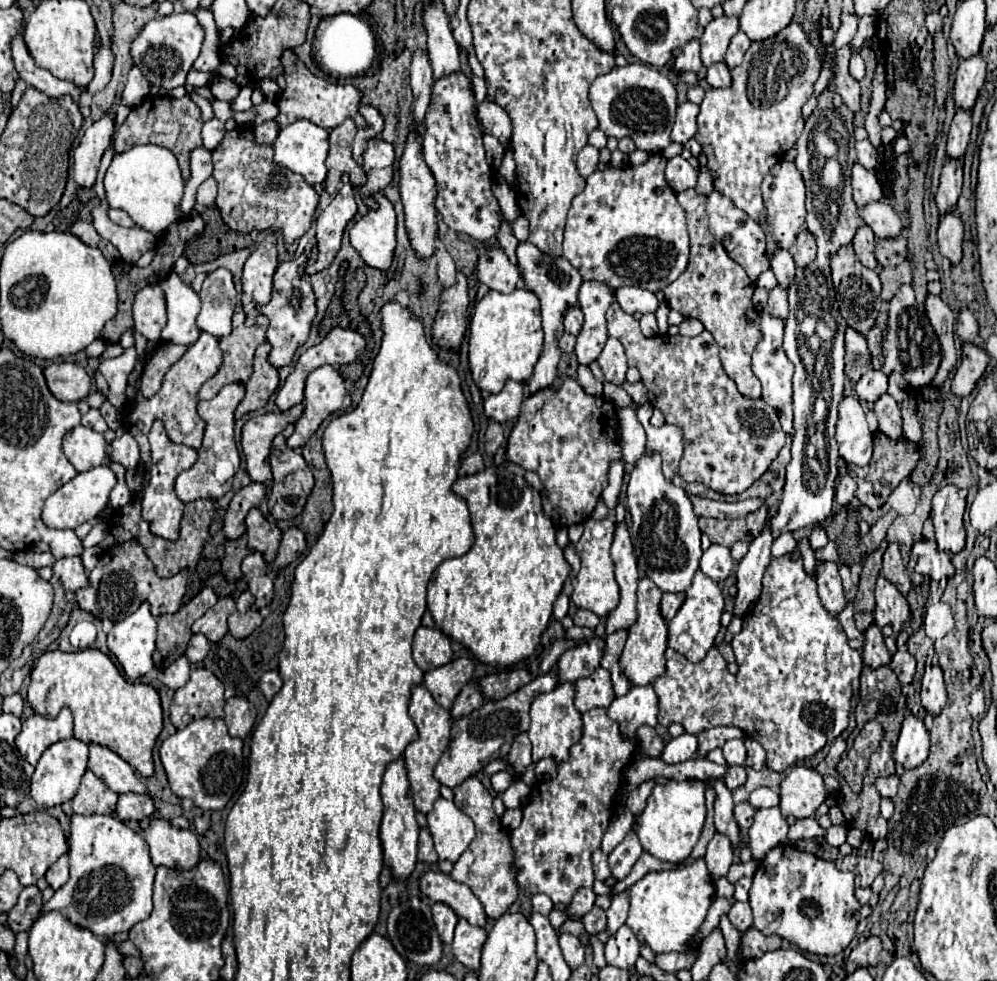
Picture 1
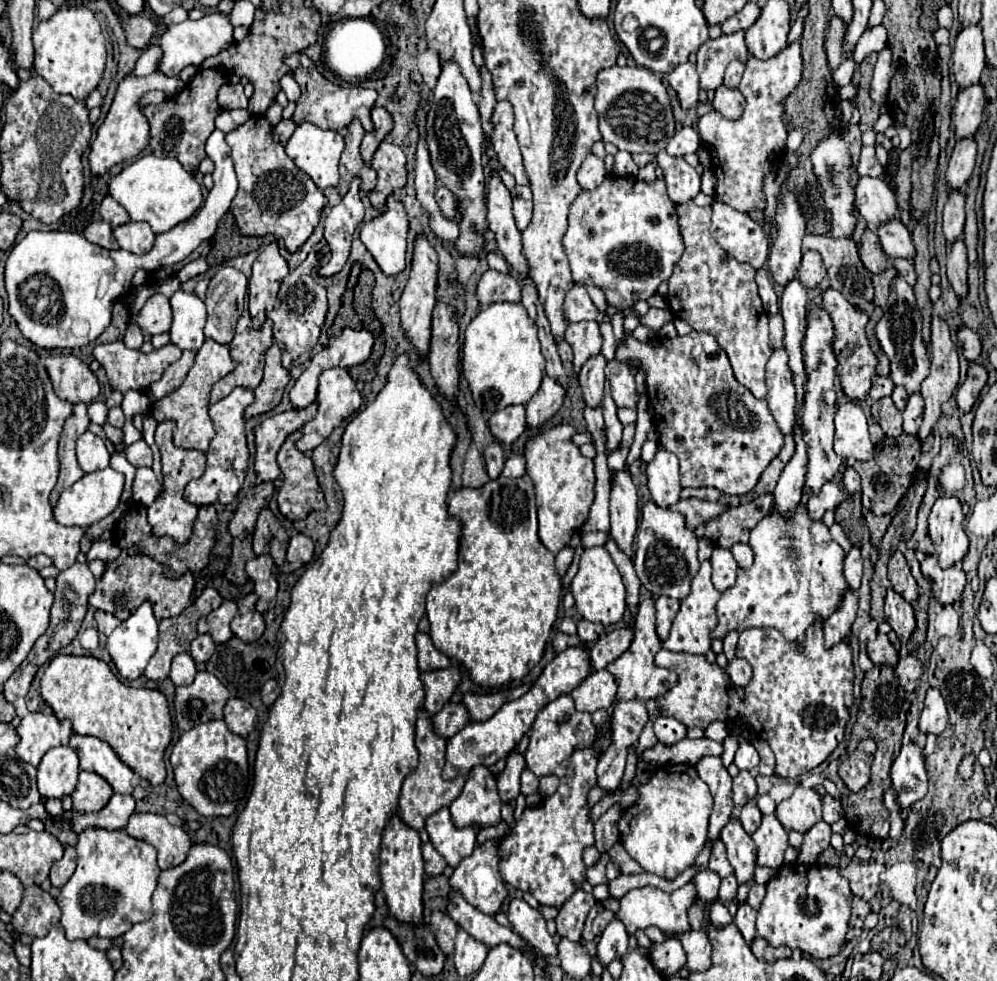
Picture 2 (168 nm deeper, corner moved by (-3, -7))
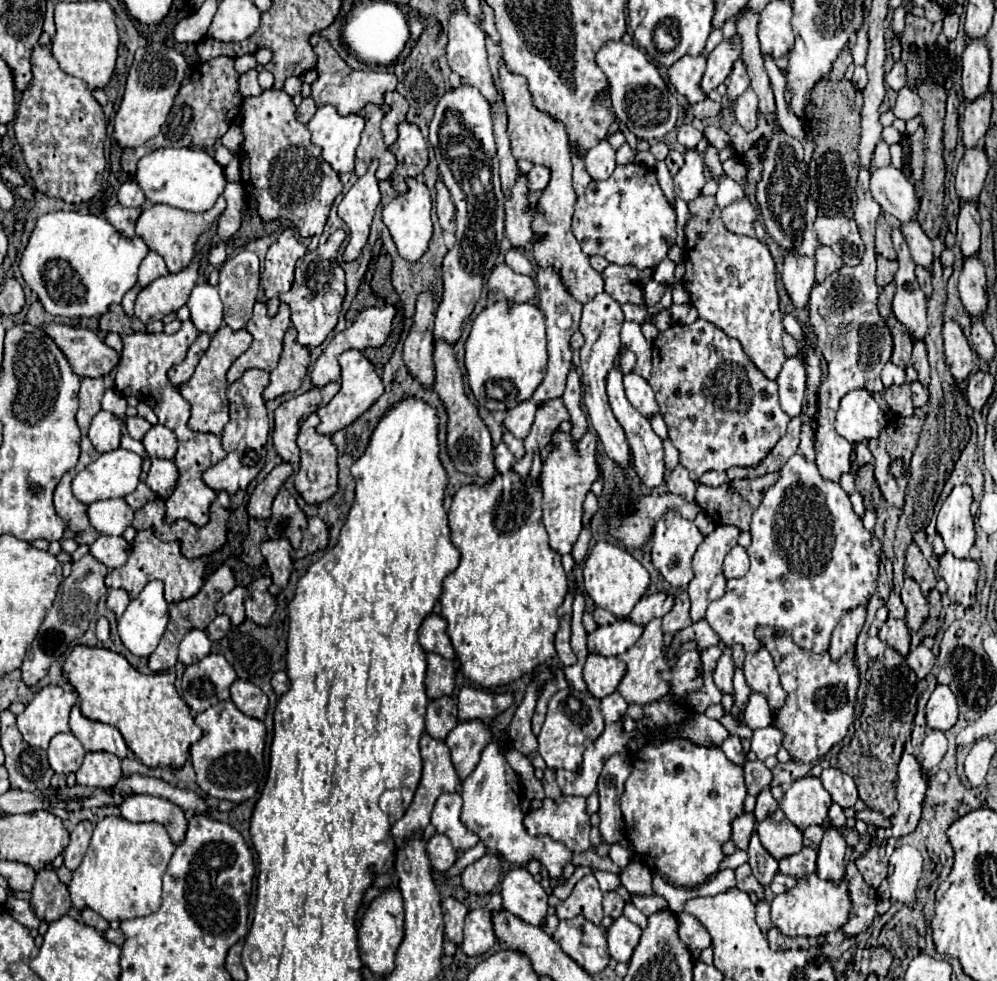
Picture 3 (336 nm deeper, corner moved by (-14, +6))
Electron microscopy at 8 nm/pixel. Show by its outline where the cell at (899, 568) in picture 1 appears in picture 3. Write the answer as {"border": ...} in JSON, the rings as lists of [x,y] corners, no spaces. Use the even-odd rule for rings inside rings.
{"border":[[[910,544],[906,550],[904,570],[908,577],[914,578],[920,584],[924,596],[928,596],[928,592],[935,588],[937,584],[936,573],[922,556],[922,552],[916,544]]]}

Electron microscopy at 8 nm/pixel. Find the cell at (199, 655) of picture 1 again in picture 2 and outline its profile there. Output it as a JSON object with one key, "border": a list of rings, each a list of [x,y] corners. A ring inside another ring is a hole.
{"border":[[[205,633],[205,635],[199,635],[199,637],[191,643],[189,655],[195,659],[195,663],[203,663],[203,661],[209,661],[209,657],[213,655],[213,651],[215,651],[215,643],[213,643],[211,635]]]}

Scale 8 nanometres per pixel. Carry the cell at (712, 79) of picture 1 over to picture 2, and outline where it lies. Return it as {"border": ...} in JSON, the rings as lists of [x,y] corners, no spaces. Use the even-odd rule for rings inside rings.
{"border":[[[721,85],[715,91],[713,107],[725,119],[739,119],[743,115],[743,109],[745,109],[745,97],[741,95],[739,89],[725,89],[725,85]]]}

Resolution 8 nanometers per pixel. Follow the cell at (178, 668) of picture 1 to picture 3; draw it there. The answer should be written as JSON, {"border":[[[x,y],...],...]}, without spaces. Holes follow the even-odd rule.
{"border":[[[202,630],[188,632],[184,636],[184,640],[180,642],[180,662],[184,666],[196,664],[208,654],[210,654],[210,640],[208,640],[206,632],[202,632]]]}

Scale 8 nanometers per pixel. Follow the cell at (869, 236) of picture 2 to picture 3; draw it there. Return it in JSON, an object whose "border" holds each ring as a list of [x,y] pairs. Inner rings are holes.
{"border":[[[884,216],[876,222],[876,252],[888,260],[896,260],[896,252],[892,248],[892,226]]]}

